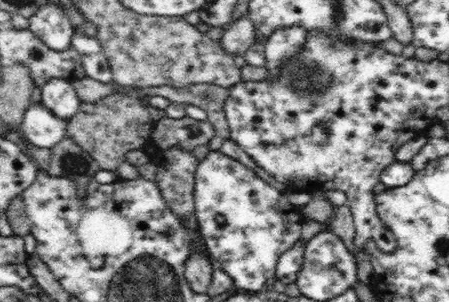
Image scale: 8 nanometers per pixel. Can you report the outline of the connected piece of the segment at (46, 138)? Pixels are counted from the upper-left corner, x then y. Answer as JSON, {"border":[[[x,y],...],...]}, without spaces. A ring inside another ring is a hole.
{"border":[[[31,102],[20,128],[32,145],[52,149],[65,137],[67,126],[68,121],[58,118],[44,104]]]}

